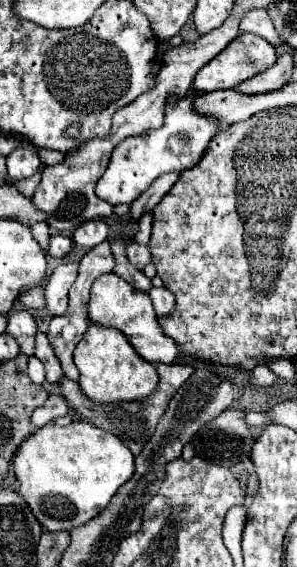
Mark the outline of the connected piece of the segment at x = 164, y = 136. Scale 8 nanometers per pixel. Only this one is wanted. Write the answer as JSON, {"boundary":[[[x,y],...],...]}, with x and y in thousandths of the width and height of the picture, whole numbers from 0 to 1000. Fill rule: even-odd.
{"boundary":[[[640,160],[620,171],[566,171],[552,220],[539,228],[505,228],[478,238],[431,242],[377,266],[370,291],[323,326],[323,344],[337,351],[377,362],[438,362],[512,326],[525,312],[552,305],[613,305],[626,298],[646,298],[680,280],[707,245],[734,231],[734,213],[653,192],[653,178],[667,168],[673,164]]]}

